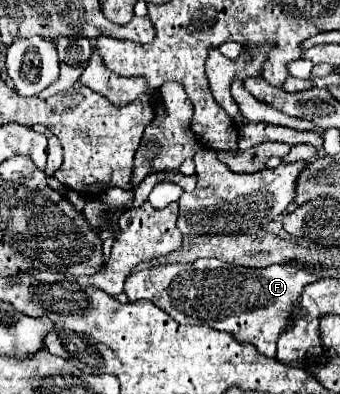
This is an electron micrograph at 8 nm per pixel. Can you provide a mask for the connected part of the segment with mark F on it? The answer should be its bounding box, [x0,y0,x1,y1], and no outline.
[124,259,322,357]

